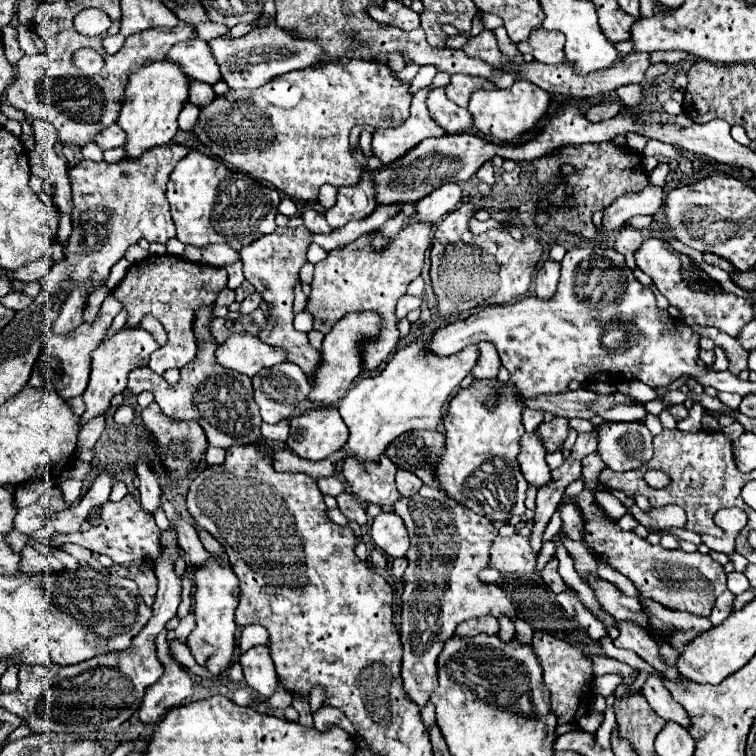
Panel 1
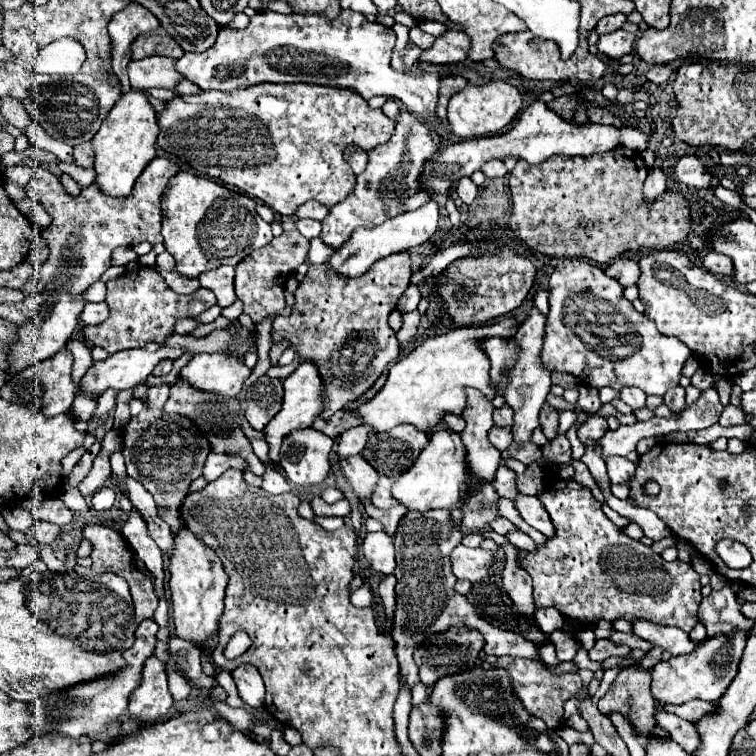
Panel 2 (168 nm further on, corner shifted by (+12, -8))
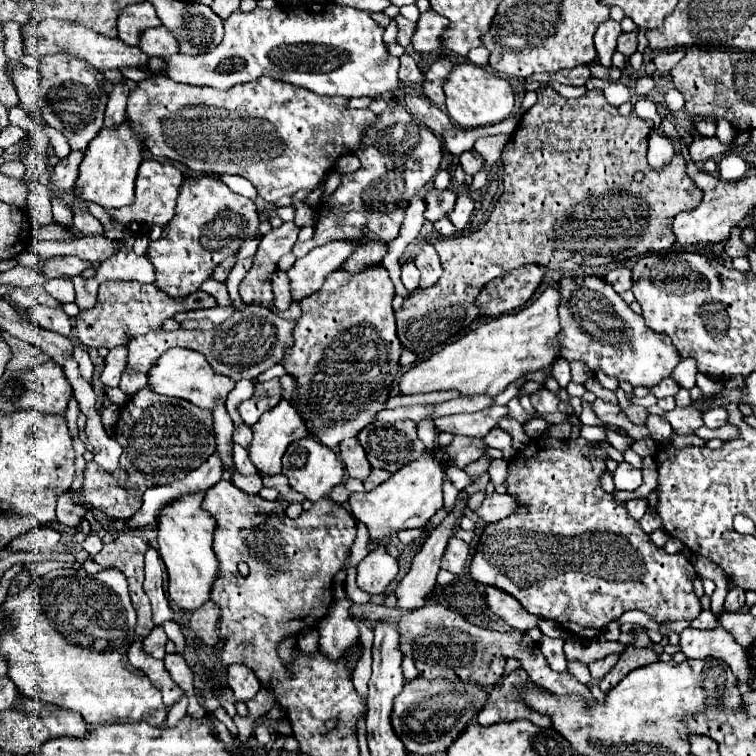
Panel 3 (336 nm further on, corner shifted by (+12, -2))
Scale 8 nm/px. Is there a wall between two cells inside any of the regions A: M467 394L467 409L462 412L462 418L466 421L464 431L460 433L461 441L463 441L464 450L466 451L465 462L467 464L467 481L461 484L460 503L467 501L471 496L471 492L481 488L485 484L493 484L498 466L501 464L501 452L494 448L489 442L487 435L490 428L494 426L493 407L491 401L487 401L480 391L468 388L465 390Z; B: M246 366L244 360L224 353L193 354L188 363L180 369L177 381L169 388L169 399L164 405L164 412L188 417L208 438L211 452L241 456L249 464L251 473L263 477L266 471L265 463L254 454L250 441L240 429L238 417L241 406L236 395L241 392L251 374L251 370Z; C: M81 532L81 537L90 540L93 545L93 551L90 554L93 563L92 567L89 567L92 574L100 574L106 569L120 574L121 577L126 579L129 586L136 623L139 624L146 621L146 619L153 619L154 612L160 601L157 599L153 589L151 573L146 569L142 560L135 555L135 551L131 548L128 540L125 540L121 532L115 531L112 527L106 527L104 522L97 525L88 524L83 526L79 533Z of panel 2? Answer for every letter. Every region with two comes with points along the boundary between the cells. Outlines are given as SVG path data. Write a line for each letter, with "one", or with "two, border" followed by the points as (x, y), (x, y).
A: one
B: two, border (177, 380), (183, 380), (199, 390), (212, 392), (218, 396), (235, 398)
C: one

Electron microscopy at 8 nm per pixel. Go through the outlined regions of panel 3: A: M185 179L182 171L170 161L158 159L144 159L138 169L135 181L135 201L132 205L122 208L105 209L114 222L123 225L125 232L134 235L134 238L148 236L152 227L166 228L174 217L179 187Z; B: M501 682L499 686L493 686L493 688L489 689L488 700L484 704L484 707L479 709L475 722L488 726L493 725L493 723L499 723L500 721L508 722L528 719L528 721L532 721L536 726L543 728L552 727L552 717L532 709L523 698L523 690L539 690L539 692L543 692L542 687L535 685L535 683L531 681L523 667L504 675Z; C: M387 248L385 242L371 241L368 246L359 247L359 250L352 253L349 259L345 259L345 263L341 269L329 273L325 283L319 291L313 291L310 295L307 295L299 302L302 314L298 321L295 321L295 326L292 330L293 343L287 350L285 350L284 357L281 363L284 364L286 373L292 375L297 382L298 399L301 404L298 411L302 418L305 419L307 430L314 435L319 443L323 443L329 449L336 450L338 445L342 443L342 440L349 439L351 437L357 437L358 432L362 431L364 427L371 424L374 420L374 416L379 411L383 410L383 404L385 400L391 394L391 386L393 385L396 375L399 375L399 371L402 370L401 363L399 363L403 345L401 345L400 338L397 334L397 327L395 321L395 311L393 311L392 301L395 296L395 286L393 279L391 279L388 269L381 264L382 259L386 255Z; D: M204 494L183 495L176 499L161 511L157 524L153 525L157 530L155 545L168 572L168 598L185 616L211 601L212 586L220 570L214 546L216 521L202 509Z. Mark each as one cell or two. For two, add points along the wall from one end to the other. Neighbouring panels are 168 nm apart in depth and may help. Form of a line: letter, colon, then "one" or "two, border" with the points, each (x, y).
A: one
B: one
C: two, border (380, 264), (376, 263), (357, 271), (341, 269)
D: one

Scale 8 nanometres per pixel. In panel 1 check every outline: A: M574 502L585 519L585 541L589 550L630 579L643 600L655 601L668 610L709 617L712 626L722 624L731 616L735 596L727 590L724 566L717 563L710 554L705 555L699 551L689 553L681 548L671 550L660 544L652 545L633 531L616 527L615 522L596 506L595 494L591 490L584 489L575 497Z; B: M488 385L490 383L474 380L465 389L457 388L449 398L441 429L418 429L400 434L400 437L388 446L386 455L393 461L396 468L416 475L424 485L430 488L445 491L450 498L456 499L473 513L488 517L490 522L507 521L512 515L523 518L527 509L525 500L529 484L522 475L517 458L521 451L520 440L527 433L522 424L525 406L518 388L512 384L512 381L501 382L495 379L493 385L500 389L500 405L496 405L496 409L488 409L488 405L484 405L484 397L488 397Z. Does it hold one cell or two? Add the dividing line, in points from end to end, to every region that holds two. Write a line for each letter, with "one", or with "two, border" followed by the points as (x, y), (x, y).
A: two, border (727, 590), (722, 592), (712, 603), (709, 616)
B: two, border (441, 428), (445, 436), (444, 451), (436, 465), (436, 479), (441, 488)

